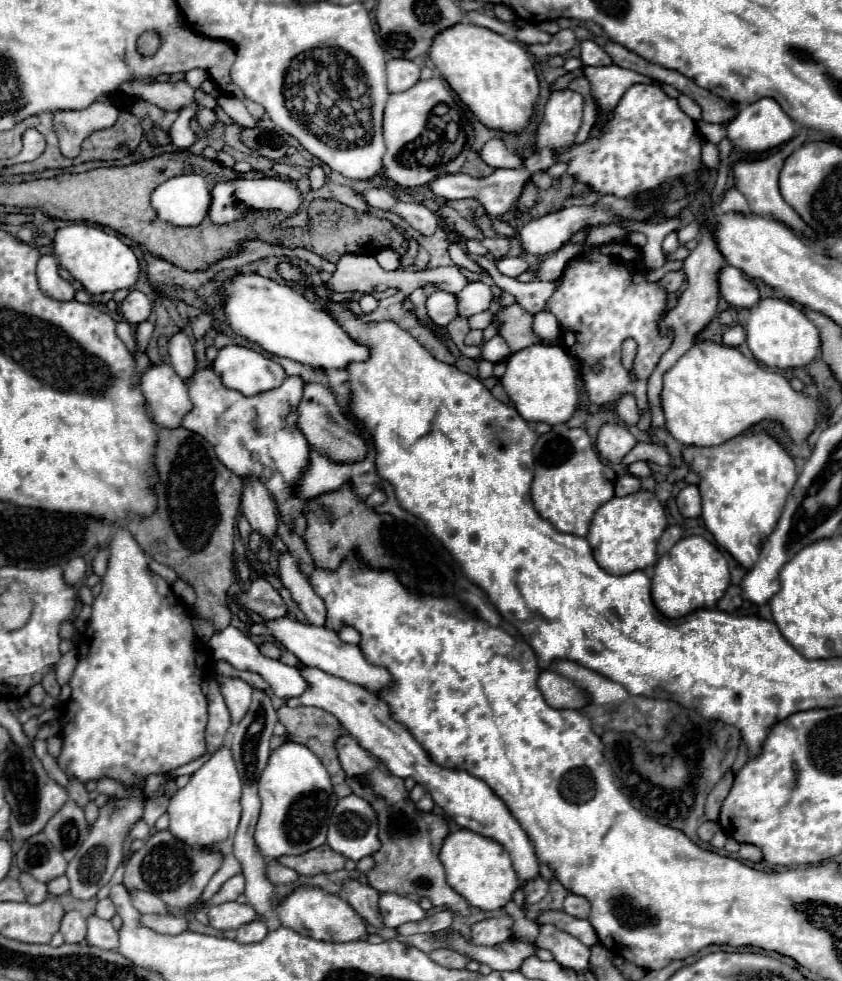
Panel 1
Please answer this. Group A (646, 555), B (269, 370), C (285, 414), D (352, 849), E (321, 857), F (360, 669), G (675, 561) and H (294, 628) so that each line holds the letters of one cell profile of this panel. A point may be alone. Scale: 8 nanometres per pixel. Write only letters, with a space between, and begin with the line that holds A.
A
B
C
D
E
F H
G

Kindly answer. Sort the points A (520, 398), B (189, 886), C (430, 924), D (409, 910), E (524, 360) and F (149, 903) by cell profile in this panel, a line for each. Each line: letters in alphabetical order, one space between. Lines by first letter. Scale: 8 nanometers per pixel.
A E
B
C
D
F

